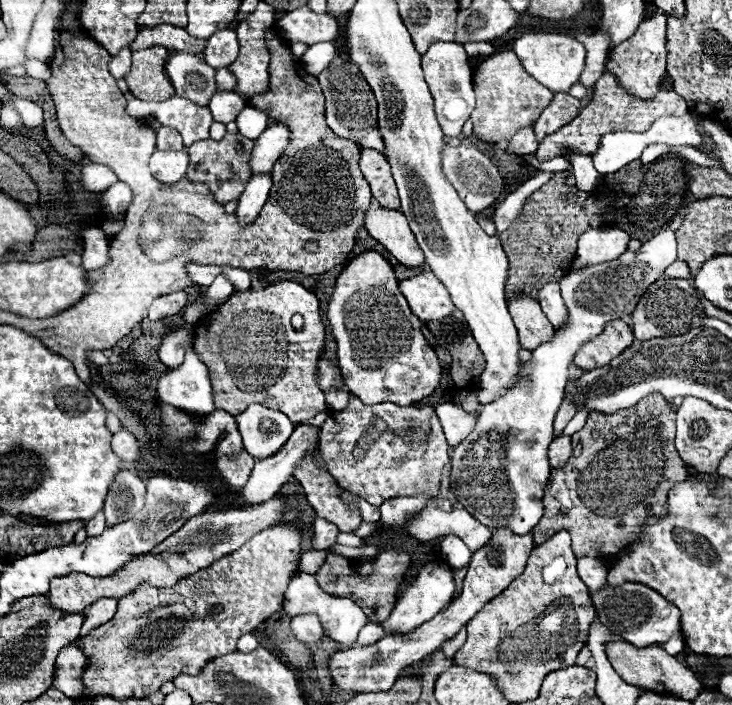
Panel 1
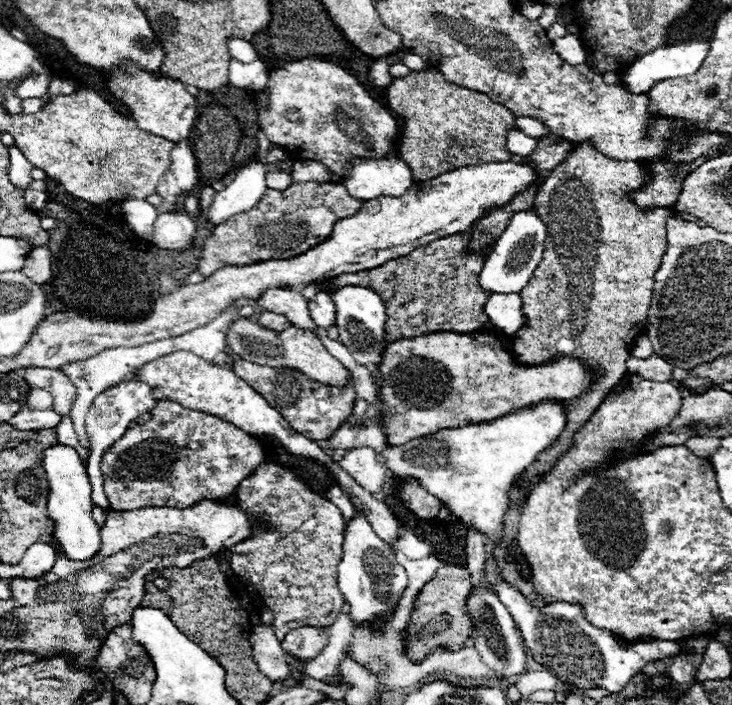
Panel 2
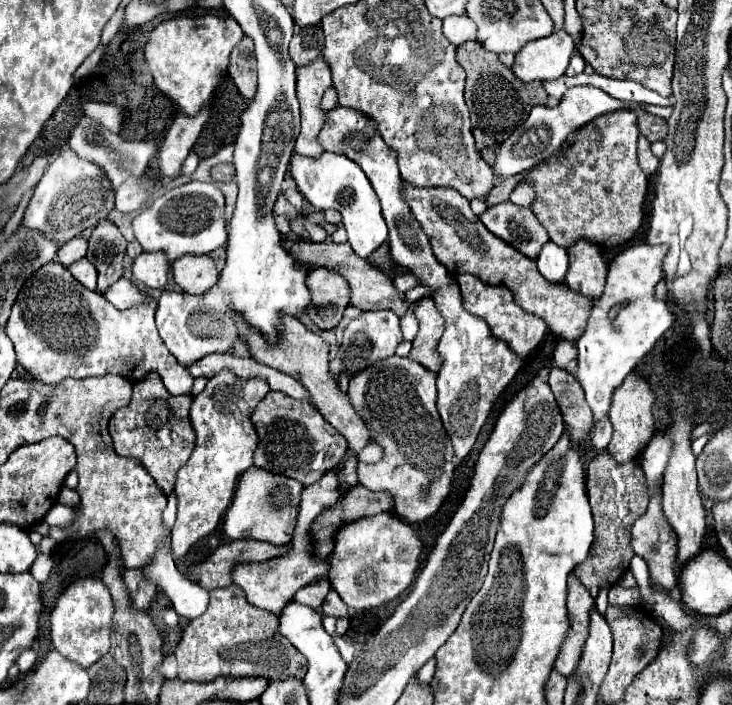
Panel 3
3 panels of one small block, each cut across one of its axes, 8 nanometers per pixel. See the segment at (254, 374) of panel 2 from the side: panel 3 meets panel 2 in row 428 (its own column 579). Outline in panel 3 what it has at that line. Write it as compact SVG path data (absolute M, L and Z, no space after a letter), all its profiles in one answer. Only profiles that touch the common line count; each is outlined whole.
M404 182L402 198L430 238L436 258L448 268L452 276L468 272L484 278L484 282L488 284L504 284L514 292L516 304L526 312L544 318L544 322L556 336L576 340L584 332L592 302L588 302L588 298L580 298L580 294L572 294L572 290L568 290L564 284L552 286L544 282L544 276L538 272L536 262L520 256L512 246L486 230L478 216L472 214L470 202L460 192L442 186L418 188L410 182Z

